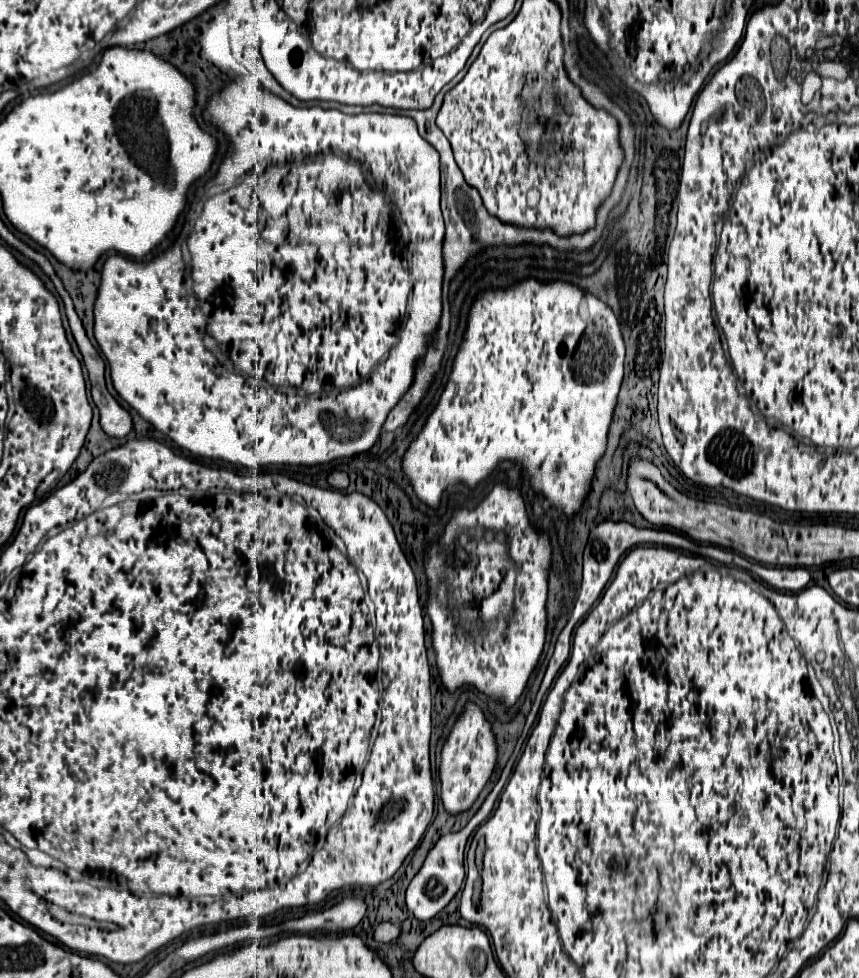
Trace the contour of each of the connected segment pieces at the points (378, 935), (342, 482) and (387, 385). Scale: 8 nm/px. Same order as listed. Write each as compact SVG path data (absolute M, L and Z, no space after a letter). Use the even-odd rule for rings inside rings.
M382 922L382 924L376 928L376 932L374 932L374 940L378 940L378 942L392 942L392 940L396 940L400 934L402 934L402 928L400 928L400 926L396 926L396 924L392 924L392 922Z
M336 470L336 472L332 472L332 474L328 476L328 482L330 482L334 488L338 488L338 490L344 490L344 488L348 488L348 484L350 484L350 480L348 480L348 474L346 474L346 472L342 472L342 470Z
M238 76L230 84L226 84L220 92L212 94L206 108L202 110L202 118L210 126L226 134L228 152L216 176L204 184L206 197L210 198L204 202L202 214L199 216L195 213L195 208L190 209L190 215L187 215L186 219L186 225L190 224L190 236L186 240L186 246L190 250L190 278L194 296L186 294L184 290L186 264L180 248L166 248L152 260L144 262L128 260L122 254L112 254L106 258L100 272L98 296L94 302L94 336L110 364L112 386L118 392L118 396L126 404L130 404L156 430L164 432L172 442L202 458L226 460L248 468L262 468L270 464L316 466L316 464L328 464L336 458L348 458L360 452L368 452L378 442L388 412L400 402L400 398L412 386L416 364L426 356L428 348L434 344L432 334L438 330L438 322L442 316L442 278L444 278L442 244L446 228L440 212L440 156L436 148L418 134L416 122L408 116L376 114L376 112L362 112L356 116L348 116L342 114L340 110L322 110L316 106L296 108L286 100L282 100L280 96L276 96L274 92L262 88L260 82L250 76ZM362 162L366 162L366 166L372 172L372 178L378 184L384 184L386 190L372 188L370 184L366 184L364 172L360 168ZM398 220L402 220L408 228L410 240L406 246L400 246L396 238ZM410 252L412 252L412 280L408 262ZM204 328L208 336L212 336L216 342L222 344L222 352L226 352L226 362L236 372L226 372L216 362L216 356L204 348L202 344Z

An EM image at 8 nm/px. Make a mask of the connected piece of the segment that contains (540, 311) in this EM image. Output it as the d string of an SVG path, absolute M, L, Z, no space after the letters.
M528 278L512 288L506 288L506 290L482 292L470 310L468 332L464 336L462 348L454 360L454 368L452 368L450 380L446 384L446 392L442 394L436 410L432 412L432 416L424 424L418 440L414 440L404 454L404 462L402 462L404 476L410 480L416 496L422 502L436 508L440 504L442 492L450 484L464 480L468 486L476 486L480 480L484 480L494 470L494 466L500 460L512 460L512 462L518 462L524 466L524 470L528 472L528 476L532 480L532 488L542 492L564 514L568 510L578 510L590 490L590 482L592 482L596 464L606 450L606 434L608 434L608 428L612 422L612 412L614 412L616 396L618 396L618 390L622 384L622 374L624 374L624 340L620 334L620 326L618 326L618 320L616 320L614 312L610 310L610 306L604 304L602 300L598 300L596 296L592 296L592 294L586 296L578 286L572 286L568 282L540 284L534 278Z

